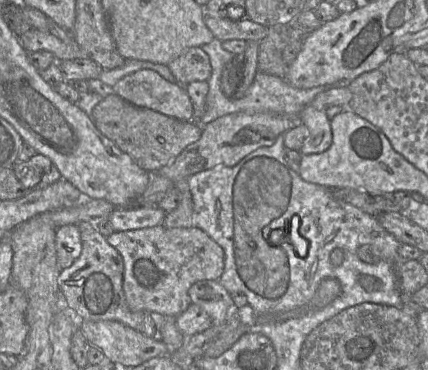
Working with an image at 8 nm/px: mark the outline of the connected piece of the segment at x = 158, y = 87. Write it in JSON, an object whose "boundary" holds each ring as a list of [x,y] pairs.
{"boundary":[[[142,69],[124,76],[112,92],[136,107],[180,121],[194,121],[194,107],[185,86],[165,80],[154,70]]]}

